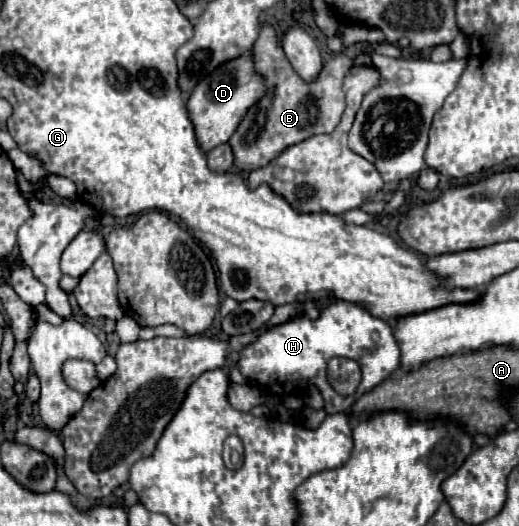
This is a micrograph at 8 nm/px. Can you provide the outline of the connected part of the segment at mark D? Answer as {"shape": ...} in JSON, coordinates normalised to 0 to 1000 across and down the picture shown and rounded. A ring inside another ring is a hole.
{"shape":[[[484,101],[464,105],[449,116],[437,116],[434,124],[414,131],[403,146],[395,146],[376,165],[376,173],[368,177],[368,184],[360,192],[364,226],[372,230],[372,241],[380,253],[380,272],[387,276],[387,287],[403,291],[418,276],[437,272],[441,260],[449,257],[449,249],[457,245],[457,238],[464,234],[468,219],[476,215],[476,207],[484,200],[491,200],[511,173],[514,173],[514,165],[511,165],[507,146],[487,135]]]}

